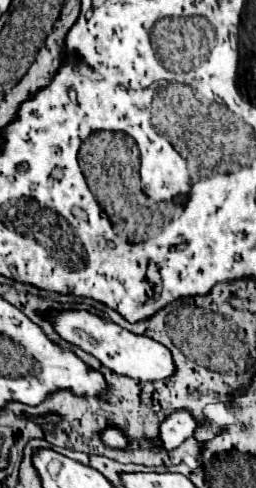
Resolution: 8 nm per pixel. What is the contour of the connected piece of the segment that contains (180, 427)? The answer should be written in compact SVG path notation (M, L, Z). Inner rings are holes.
M177 410L177 414L171 414L165 418L165 426L161 426L161 442L163 448L171 450L177 448L185 438L189 438L197 428L195 418L187 410Z

